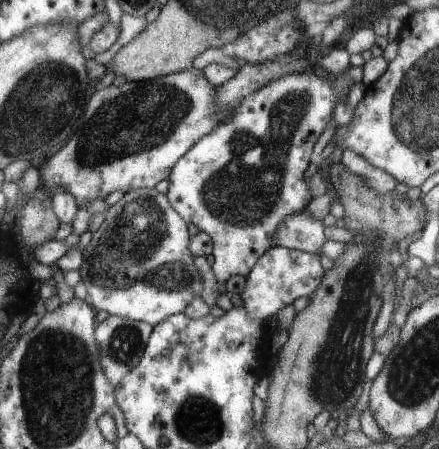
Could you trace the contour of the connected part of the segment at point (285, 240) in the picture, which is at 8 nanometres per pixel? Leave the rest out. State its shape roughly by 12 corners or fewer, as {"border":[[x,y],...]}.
{"border":[[303,210],[282,219],[274,246],[313,254],[325,236]]}

